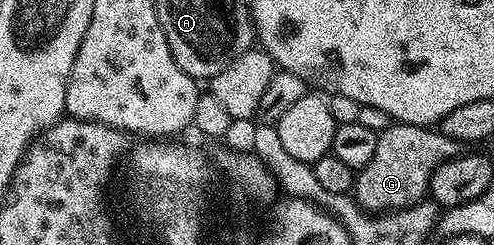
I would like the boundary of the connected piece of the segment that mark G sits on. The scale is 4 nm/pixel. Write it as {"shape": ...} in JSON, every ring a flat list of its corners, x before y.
{"shape":[[390,123,377,134,377,138,372,157,364,168,357,170,352,190,353,200,371,215,419,204,427,196,430,176,436,167,460,153,459,142,448,139,440,131,420,125]]}

